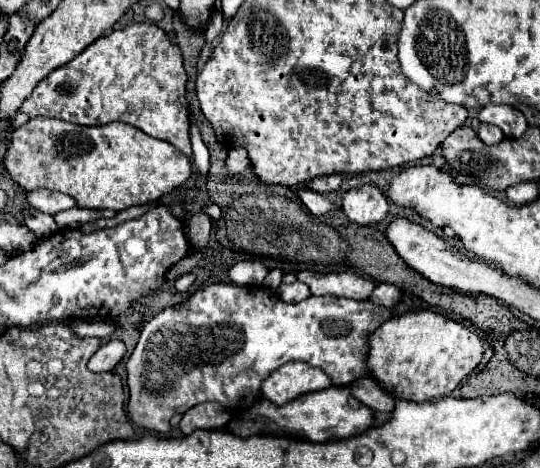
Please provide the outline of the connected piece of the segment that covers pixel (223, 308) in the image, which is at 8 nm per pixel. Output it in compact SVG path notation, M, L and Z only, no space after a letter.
M215 283L195 291L185 303L167 307L155 315L141 331L139 343L127 361L129 385L129 417L143 429L155 433L169 433L171 417L185 413L191 407L217 401L223 407L249 407L261 397L261 383L289 361L305 361L319 367L335 386L351 385L355 377L367 375L365 351L367 333L391 315L385 307L371 301L353 301L345 297L307 297L299 303L285 303L265 287L239 287L233 283Z

